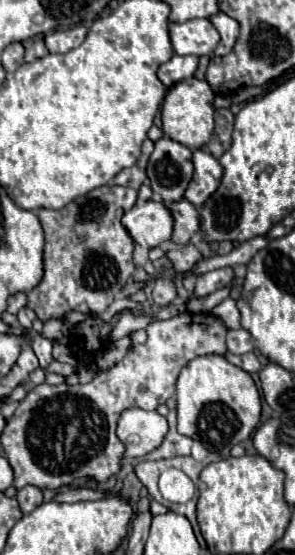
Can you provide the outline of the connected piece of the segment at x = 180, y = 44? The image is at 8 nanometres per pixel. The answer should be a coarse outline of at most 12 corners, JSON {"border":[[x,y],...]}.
{"border":[[209,19],[171,23],[177,55],[211,55],[219,33]]}

